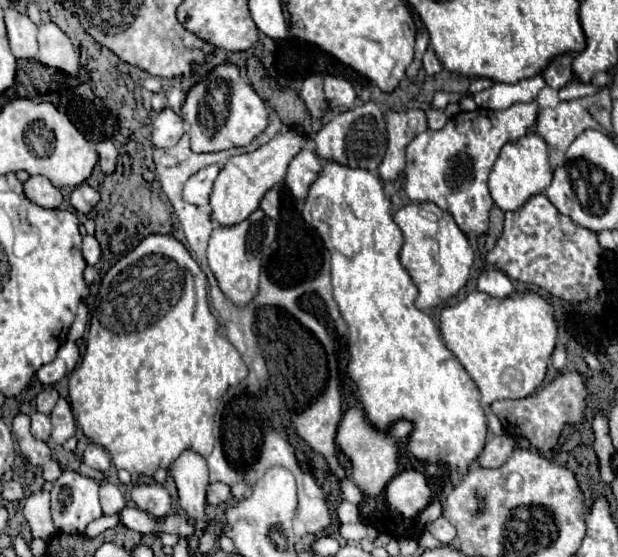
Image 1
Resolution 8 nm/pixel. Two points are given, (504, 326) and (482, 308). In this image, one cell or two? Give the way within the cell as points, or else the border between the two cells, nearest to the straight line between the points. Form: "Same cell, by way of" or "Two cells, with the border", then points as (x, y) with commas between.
Same cell, by way of (490, 318)

